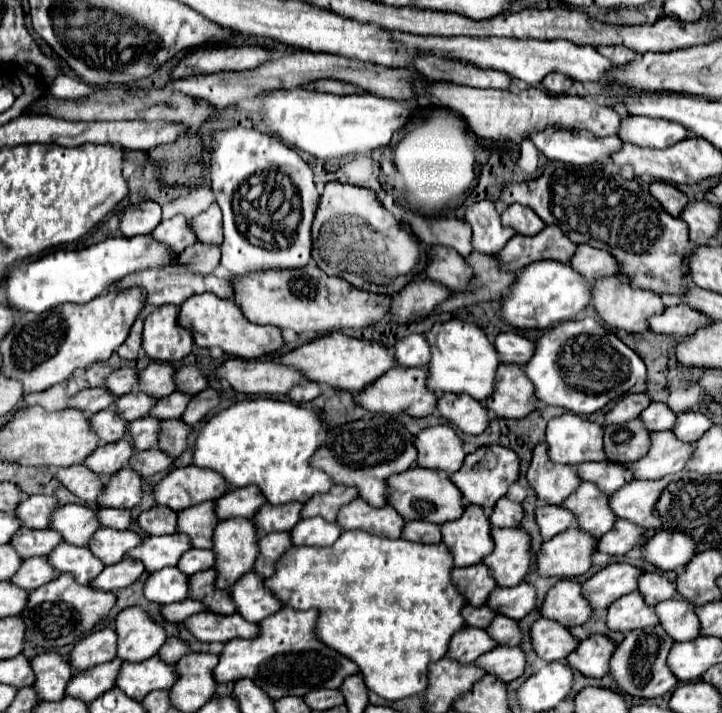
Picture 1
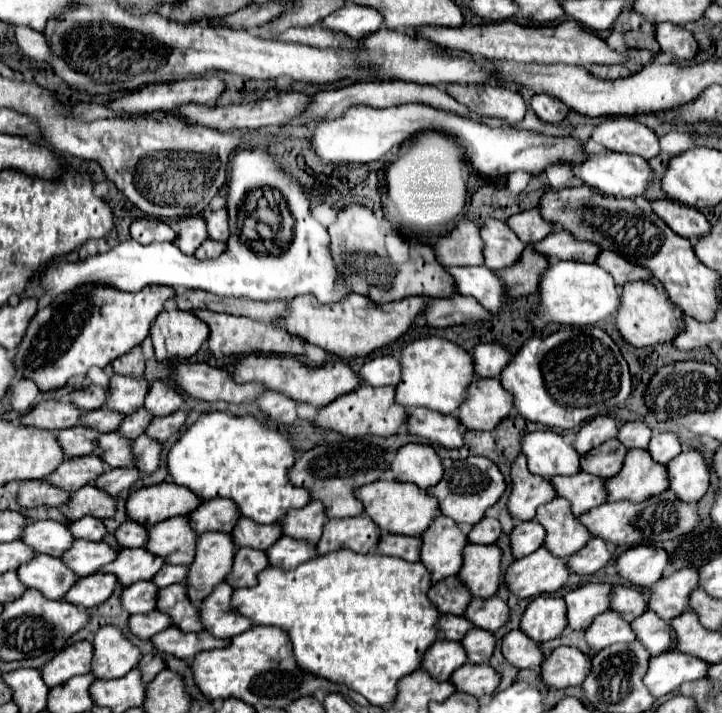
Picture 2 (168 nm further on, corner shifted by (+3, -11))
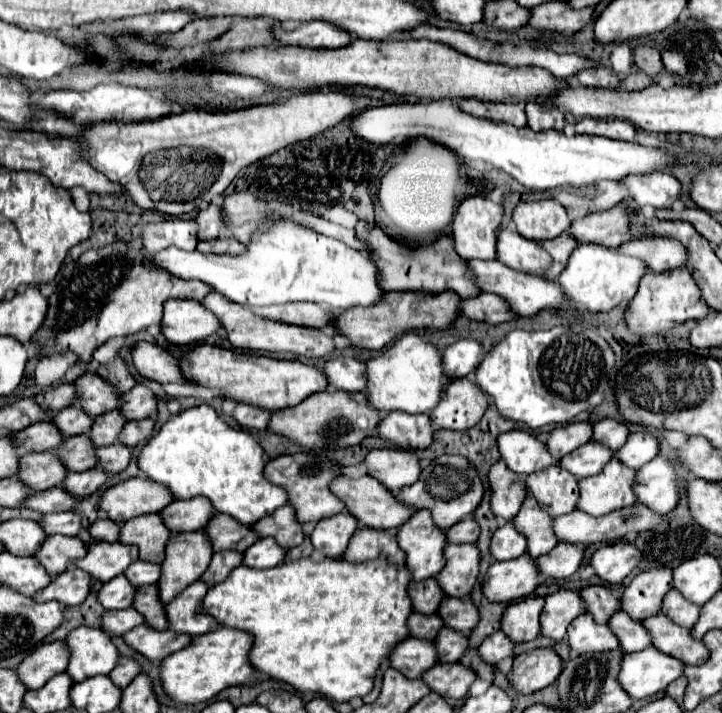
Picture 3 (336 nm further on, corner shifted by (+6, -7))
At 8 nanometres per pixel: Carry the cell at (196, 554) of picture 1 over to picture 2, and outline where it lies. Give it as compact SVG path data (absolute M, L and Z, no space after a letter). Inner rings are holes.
M164 565L152 577L152 583L156 583L156 587L168 587L172 583L184 583L186 573L188 573L188 567L184 567L184 565Z

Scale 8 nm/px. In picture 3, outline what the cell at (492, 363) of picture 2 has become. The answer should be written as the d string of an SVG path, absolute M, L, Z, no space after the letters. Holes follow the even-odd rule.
M459 339L449 345L443 353L443 363L447 377L467 377L477 371L485 357L485 349L481 343L473 339Z

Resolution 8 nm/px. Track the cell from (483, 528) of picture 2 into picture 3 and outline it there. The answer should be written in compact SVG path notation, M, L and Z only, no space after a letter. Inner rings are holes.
M463 519L461 523L453 525L447 535L449 535L449 543L475 543L479 539L481 527L475 519Z

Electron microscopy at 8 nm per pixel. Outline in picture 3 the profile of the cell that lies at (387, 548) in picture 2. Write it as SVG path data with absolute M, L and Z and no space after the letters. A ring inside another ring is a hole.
M361 527L361 531L357 531L357 535L353 535L353 539L349 543L349 551L343 555L343 559L361 563L361 561L367 561L367 559L373 559L379 555L393 559L393 563L397 563L397 565L405 563L405 553L397 545L395 531L379 531L379 529Z

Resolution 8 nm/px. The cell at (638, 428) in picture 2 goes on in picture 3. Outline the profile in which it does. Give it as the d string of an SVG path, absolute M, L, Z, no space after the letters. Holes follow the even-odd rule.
M601 419L593 423L593 441L609 445L613 451L619 451L627 443L629 435L631 431L623 421Z

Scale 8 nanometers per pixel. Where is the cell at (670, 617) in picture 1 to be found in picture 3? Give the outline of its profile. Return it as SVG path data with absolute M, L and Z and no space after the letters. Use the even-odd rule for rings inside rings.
M617 611L613 619L609 619L609 627L613 627L621 647L625 651L643 651L645 647L653 645L651 633L645 629L645 625L633 617L629 617L625 611Z

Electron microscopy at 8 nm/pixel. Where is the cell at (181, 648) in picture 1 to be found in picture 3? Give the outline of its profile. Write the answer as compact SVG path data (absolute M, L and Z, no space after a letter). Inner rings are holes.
M121 657L117 667L109 673L109 677L113 677L113 683L119 683L119 687L125 687L131 683L131 679L135 679L141 673L141 665L131 659L131 657Z

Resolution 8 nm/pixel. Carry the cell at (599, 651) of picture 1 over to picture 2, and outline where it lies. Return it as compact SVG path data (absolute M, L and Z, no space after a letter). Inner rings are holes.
M558 647L544 657L540 667L540 679L546 687L566 689L572 685L582 685L590 671L588 657L576 647Z

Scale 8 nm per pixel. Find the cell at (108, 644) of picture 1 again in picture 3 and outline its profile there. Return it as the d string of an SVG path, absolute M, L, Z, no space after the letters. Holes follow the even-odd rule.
M65 641L43 643L15 671L17 675L21 675L21 681L29 689L41 689L51 677L67 669L69 657L71 657L71 651Z

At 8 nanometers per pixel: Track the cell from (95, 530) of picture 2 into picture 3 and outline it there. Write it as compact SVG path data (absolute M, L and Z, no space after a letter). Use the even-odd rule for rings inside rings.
M53 513L53 515L43 515L41 527L45 527L45 533L55 535L79 535L81 531L81 517L77 513Z

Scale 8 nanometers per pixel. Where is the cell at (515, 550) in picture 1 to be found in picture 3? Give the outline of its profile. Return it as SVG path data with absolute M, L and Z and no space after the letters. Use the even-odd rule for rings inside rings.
M447 543L445 547L445 571L437 575L437 581L441 583L441 589L447 593L447 597L467 597L479 577L479 563L481 553L475 543L469 545L457 545Z

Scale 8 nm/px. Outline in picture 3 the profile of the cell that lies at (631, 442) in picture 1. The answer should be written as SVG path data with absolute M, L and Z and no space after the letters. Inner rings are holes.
M591 441L587 445L581 445L573 453L565 455L559 465L565 467L569 473L577 475L577 479L583 479L583 477L597 475L609 463L611 457L613 457L613 451L609 447L605 447L603 443Z

